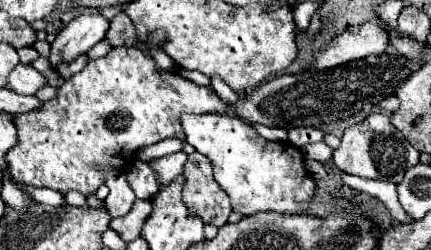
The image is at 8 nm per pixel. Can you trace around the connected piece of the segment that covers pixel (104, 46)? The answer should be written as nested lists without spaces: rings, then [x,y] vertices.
[[[104,39],[100,41],[98,44],[96,44],[93,48],[91,48],[88,51],[87,55],[89,60],[91,61],[105,56],[111,49],[112,47],[110,46],[109,42],[106,39]]]

